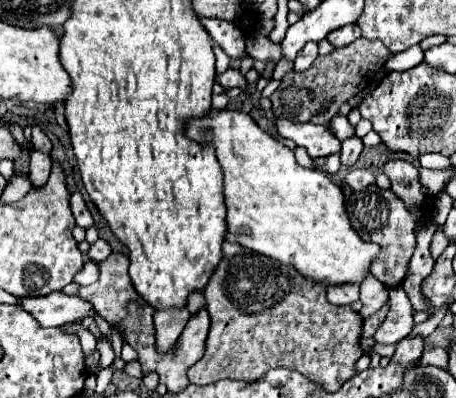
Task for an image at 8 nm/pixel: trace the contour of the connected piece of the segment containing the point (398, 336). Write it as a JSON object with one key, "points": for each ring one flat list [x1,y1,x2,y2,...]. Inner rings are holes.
{"points":[[403,286,399,288,389,288,389,310,385,320,375,332,375,342,379,344,397,344,403,340,411,328,413,328,413,318,411,318,411,302,407,298]]}

